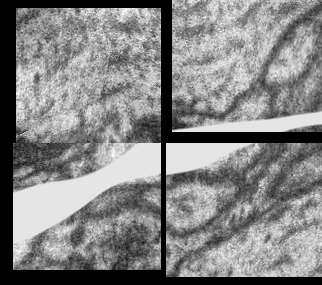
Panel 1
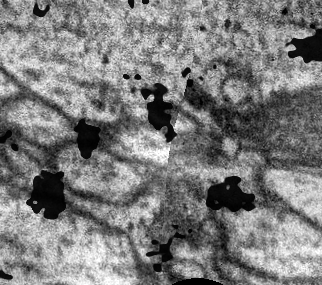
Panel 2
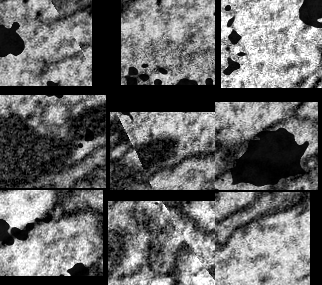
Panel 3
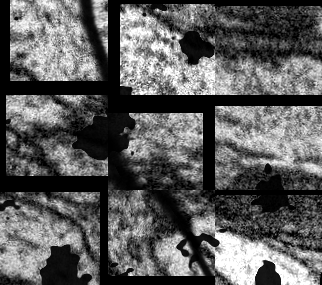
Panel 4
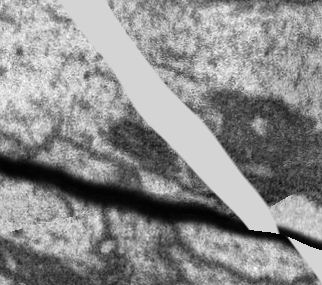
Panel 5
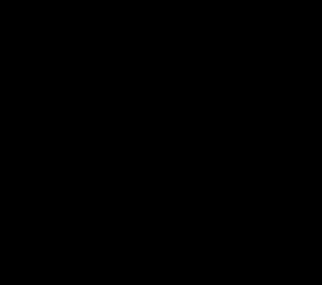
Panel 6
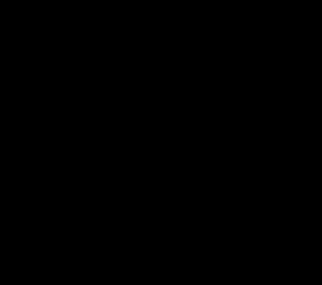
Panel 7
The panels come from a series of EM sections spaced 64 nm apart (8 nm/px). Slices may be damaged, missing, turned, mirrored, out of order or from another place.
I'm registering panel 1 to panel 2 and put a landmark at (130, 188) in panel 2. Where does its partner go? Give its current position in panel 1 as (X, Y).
(178, 215)

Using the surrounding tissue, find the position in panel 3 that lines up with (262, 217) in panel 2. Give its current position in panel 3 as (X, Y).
(37, 236)

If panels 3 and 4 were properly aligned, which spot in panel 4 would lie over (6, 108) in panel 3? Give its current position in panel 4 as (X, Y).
(258, 160)

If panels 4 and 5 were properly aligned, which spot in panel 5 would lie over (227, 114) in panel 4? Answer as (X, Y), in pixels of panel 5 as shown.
(298, 68)

